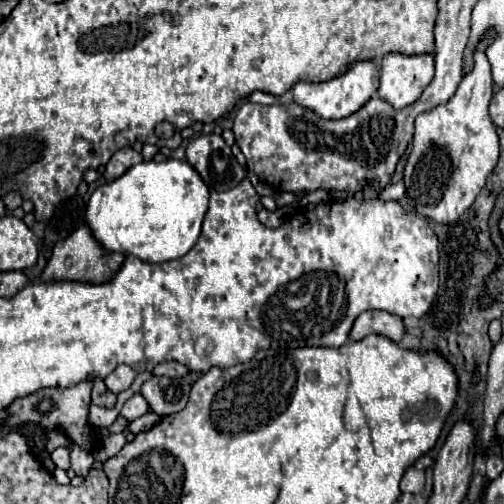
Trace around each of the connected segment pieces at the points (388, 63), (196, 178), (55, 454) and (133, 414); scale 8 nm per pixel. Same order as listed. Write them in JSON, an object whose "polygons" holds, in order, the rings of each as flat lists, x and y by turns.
{"polygons":[[[388,53,382,59,378,95,394,109,414,103,434,77,434,55]],[[168,159,162,163,142,161,128,169,124,175,116,177,114,181,98,185,94,189,86,207,86,225,90,227,92,237,112,253,134,255,146,263,166,263,184,257,198,241,202,217,208,209,208,195,208,187,190,163,178,159]],[[59,447,55,449,50,456,56,467,64,469,65,471,70,468,70,453,68,448]],[[134,393,134,395,124,403,124,407,122,407,120,415,122,415,122,417,126,417,128,421,134,421,134,419,142,417,148,409,150,409,150,405,146,403,146,399,144,399,140,393]]]}

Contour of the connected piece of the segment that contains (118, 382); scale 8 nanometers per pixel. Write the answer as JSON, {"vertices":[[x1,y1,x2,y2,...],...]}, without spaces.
{"vertices":[[120,365,120,367,116,367,116,369,104,379,104,383,106,383,106,387,108,387,112,393,118,395,120,391,128,389,134,379,136,379,136,371,134,371,132,367,128,367,128,365]]}

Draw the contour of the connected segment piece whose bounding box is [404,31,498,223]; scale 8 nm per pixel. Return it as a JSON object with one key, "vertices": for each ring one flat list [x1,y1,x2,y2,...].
{"vertices":[[490,31,486,39,478,45,474,53,474,69,462,79,456,95,448,103,438,105,416,117,416,133,412,139,412,151,404,169,406,199,408,199,408,205,418,215,424,215,426,219,436,221,436,223,458,221,460,215,472,205,472,201,484,187,486,177,492,173,498,161,498,135,488,115,488,103,492,99,492,75,490,75,490,63,484,55,484,49,488,47,492,39,494,39,494,31]]}

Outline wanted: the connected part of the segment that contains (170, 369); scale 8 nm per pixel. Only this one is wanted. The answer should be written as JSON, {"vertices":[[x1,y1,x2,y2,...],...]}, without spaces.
{"vertices":[[166,361,166,363,160,363,156,369,154,369,154,375,166,375,166,377,184,377,188,375,188,367,178,363,178,361]]}

